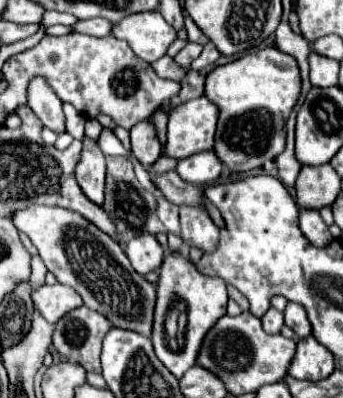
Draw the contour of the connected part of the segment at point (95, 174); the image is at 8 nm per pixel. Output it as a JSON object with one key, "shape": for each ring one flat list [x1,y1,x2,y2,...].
{"shape":[[89,136,83,138,83,150,81,158,75,168,77,182,85,196,95,202,103,204,103,182,105,182,105,156,95,140]]}

